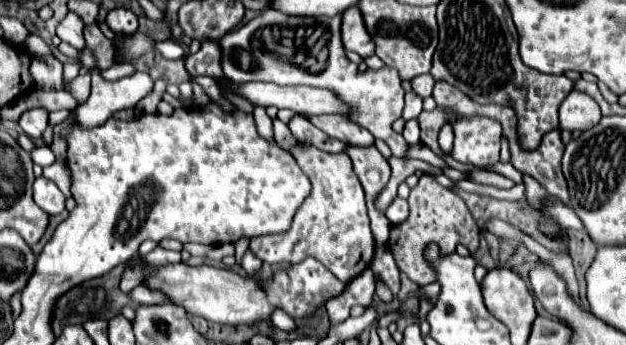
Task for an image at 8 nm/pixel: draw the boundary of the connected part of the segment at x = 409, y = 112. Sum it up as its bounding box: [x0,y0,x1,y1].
[402,91,422,121]

